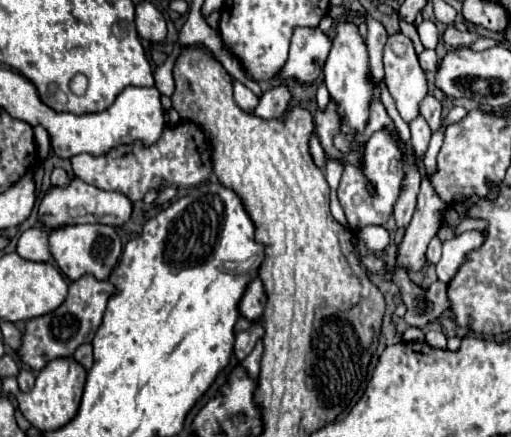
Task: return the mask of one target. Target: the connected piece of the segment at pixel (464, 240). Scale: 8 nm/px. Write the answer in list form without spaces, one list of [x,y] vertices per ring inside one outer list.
[[[467,231],[455,239],[443,243],[443,255],[437,263],[437,277],[443,283],[449,283],[451,277],[457,273],[459,265],[465,261],[465,255],[471,249],[477,249],[483,243],[483,235],[477,231]]]

